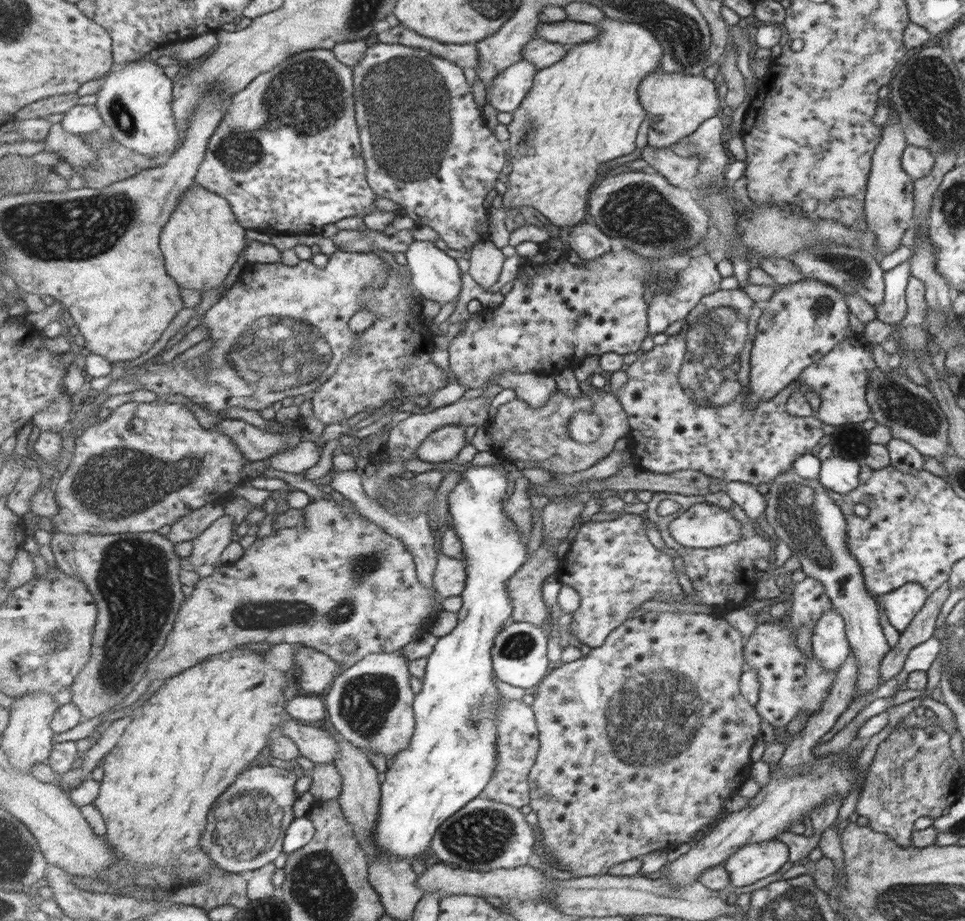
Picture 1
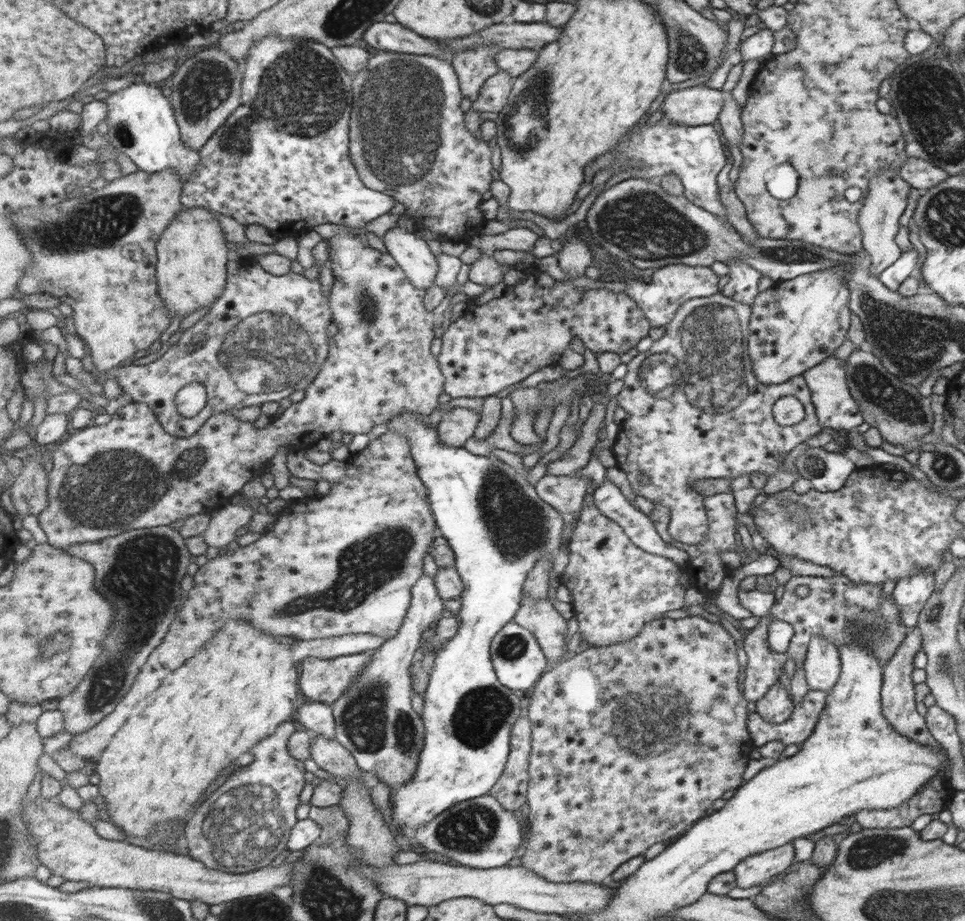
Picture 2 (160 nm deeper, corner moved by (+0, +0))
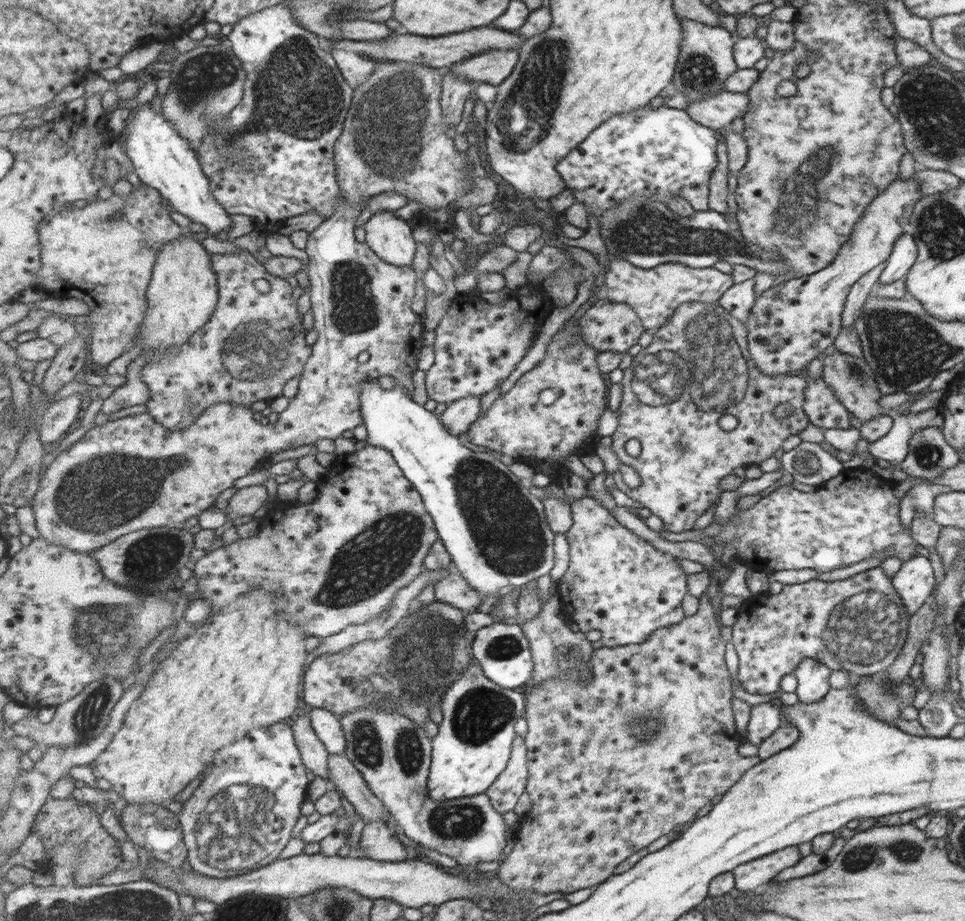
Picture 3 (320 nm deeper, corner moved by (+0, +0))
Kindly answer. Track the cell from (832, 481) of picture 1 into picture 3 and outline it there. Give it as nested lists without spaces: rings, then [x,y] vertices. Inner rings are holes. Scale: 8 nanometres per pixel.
[[[807,441],[783,451],[779,464],[795,482],[817,489],[843,470],[841,461],[837,461],[819,444]]]

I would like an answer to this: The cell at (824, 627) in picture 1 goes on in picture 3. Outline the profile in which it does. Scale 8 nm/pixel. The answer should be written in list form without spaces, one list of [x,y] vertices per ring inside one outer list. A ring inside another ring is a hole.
[[[805,658],[799,666],[792,671],[795,676],[795,696],[801,704],[817,702],[828,694],[829,684],[827,678],[831,669],[821,664],[819,660]]]

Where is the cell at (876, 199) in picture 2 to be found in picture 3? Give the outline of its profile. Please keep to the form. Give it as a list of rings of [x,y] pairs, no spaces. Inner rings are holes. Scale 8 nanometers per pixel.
[[[884,262],[878,264],[851,285],[851,290],[844,300],[843,315],[840,316],[840,328],[843,331],[846,328],[851,328],[852,325],[854,326],[855,319],[860,314],[860,308],[864,306],[864,302],[871,292],[871,288],[878,282],[878,276],[882,273],[884,266]]]

